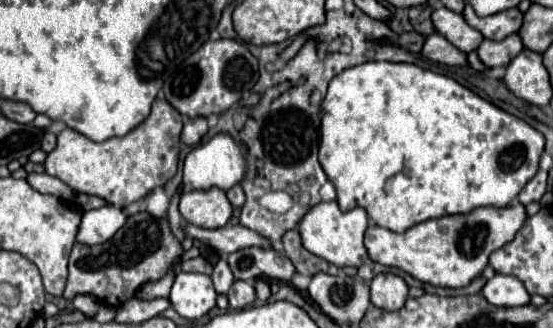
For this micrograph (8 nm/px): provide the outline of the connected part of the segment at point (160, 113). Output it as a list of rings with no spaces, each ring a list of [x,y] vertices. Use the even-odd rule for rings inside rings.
[[[156,98],[152,114],[122,138],[94,142],[84,134],[66,128],[58,136],[58,146],[48,154],[44,166],[50,176],[66,182],[74,192],[100,196],[114,206],[130,206],[152,188],[164,186],[178,168],[182,114],[166,98]]]

